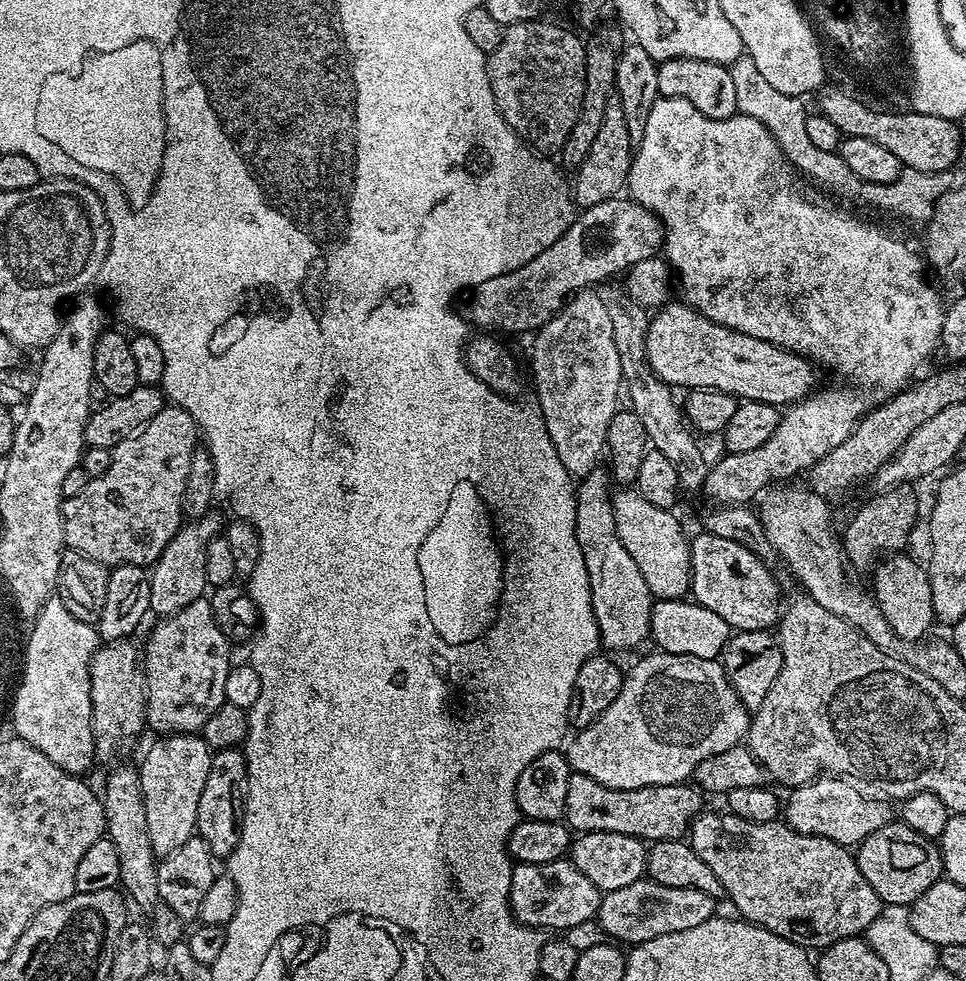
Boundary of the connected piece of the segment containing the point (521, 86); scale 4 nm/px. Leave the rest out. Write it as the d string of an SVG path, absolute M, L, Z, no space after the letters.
M544 19L523 20L507 25L496 49L486 56L490 90L494 90L494 102L502 118L525 145L531 146L540 154L555 153L562 142L566 142L566 134L574 130L574 118L578 118L586 86L585 41L579 40L570 29Z

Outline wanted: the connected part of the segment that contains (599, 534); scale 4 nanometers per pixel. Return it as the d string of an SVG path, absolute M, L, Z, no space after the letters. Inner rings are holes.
M597 466L585 476L579 477L576 489L576 537L578 550L582 550L582 562L586 562L586 574L590 578L590 602L594 606L594 618L598 622L600 642L607 648L636 648L650 636L650 614L654 597L642 570L630 558L626 546L618 539L618 530L614 526L614 506L612 505L613 485L607 467Z

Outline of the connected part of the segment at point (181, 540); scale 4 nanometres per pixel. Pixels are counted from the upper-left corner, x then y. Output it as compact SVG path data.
M204 515L200 520L185 523L170 538L170 542L162 550L155 564L150 568L150 606L149 613L153 617L173 616L190 602L201 599L209 587L204 569L206 562L206 546L212 537L217 535L218 528L211 520L211 515Z

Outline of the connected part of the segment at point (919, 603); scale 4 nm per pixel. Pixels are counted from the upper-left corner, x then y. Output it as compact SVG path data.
M889 554L883 557L882 563L876 566L872 575L870 591L890 630L894 630L899 640L923 641L929 635L927 632L931 630L932 624L937 623L927 567L923 563L915 564L908 554Z

